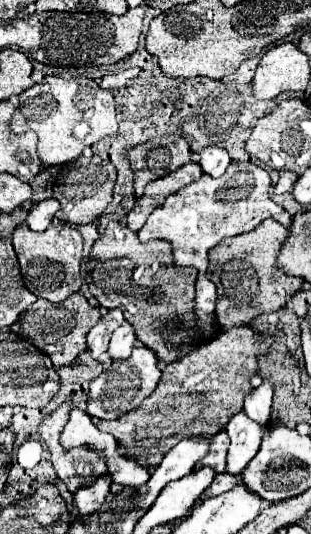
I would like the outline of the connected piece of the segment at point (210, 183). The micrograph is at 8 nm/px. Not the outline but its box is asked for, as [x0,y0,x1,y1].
[137,164,283,340]

